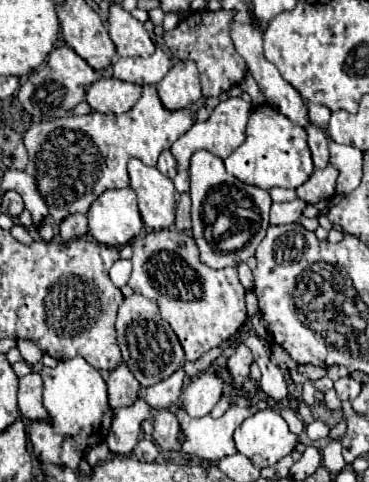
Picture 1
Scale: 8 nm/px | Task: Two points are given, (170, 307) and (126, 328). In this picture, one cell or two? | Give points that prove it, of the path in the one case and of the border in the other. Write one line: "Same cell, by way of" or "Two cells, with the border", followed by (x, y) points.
Two cells, with the border (134, 292), (140, 293), (157, 303), (161, 317), (171, 326), (175, 335), (179, 338), (185, 352), (186, 361)

